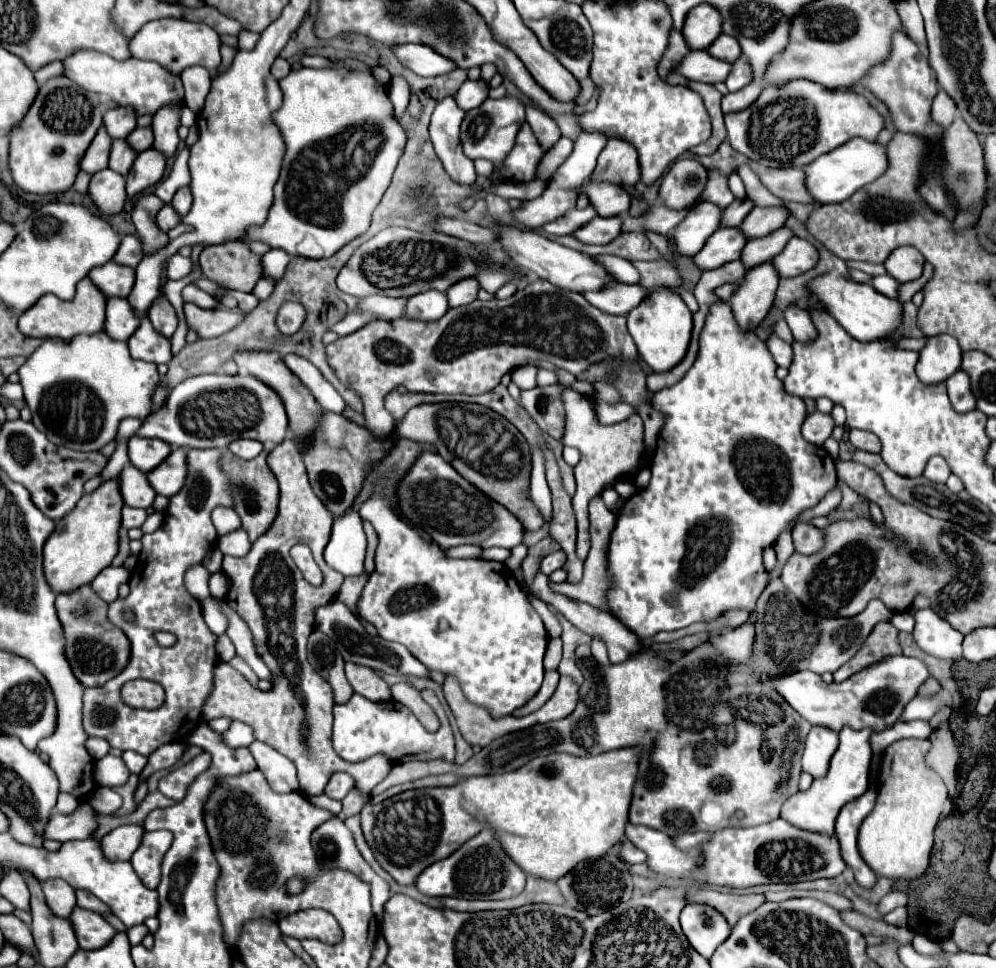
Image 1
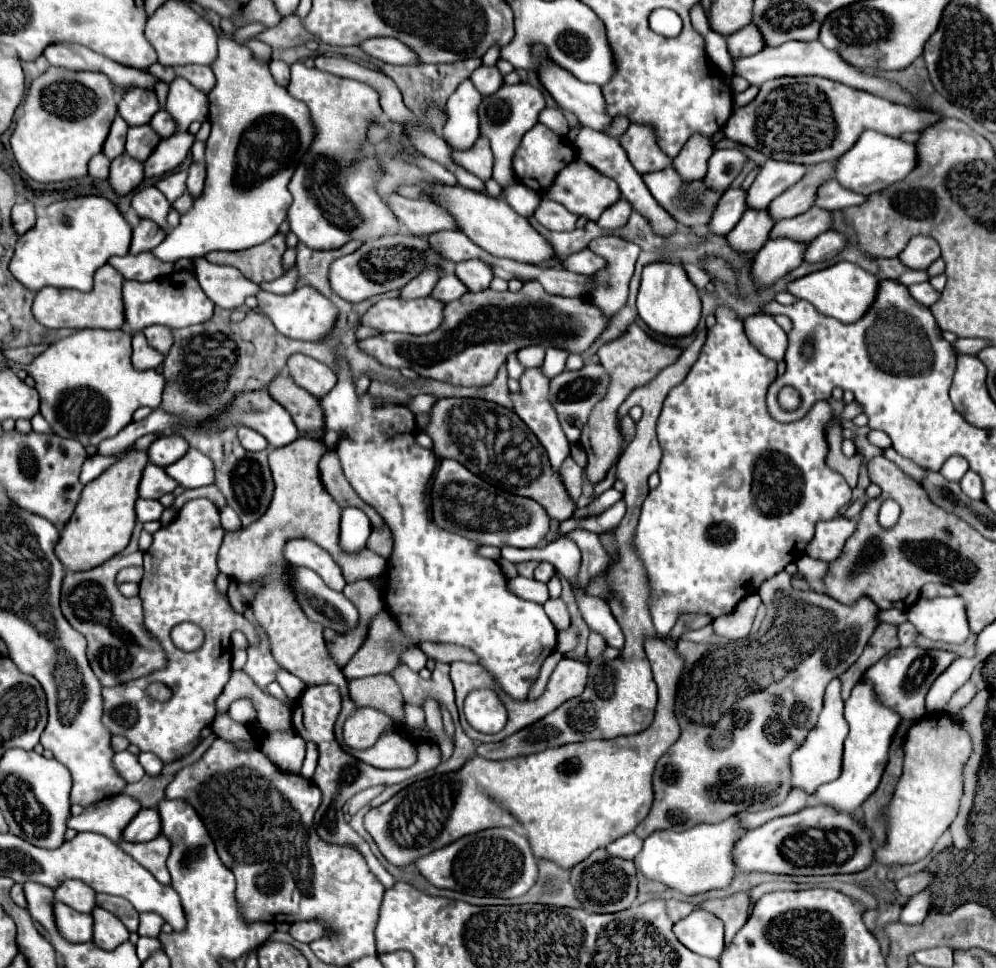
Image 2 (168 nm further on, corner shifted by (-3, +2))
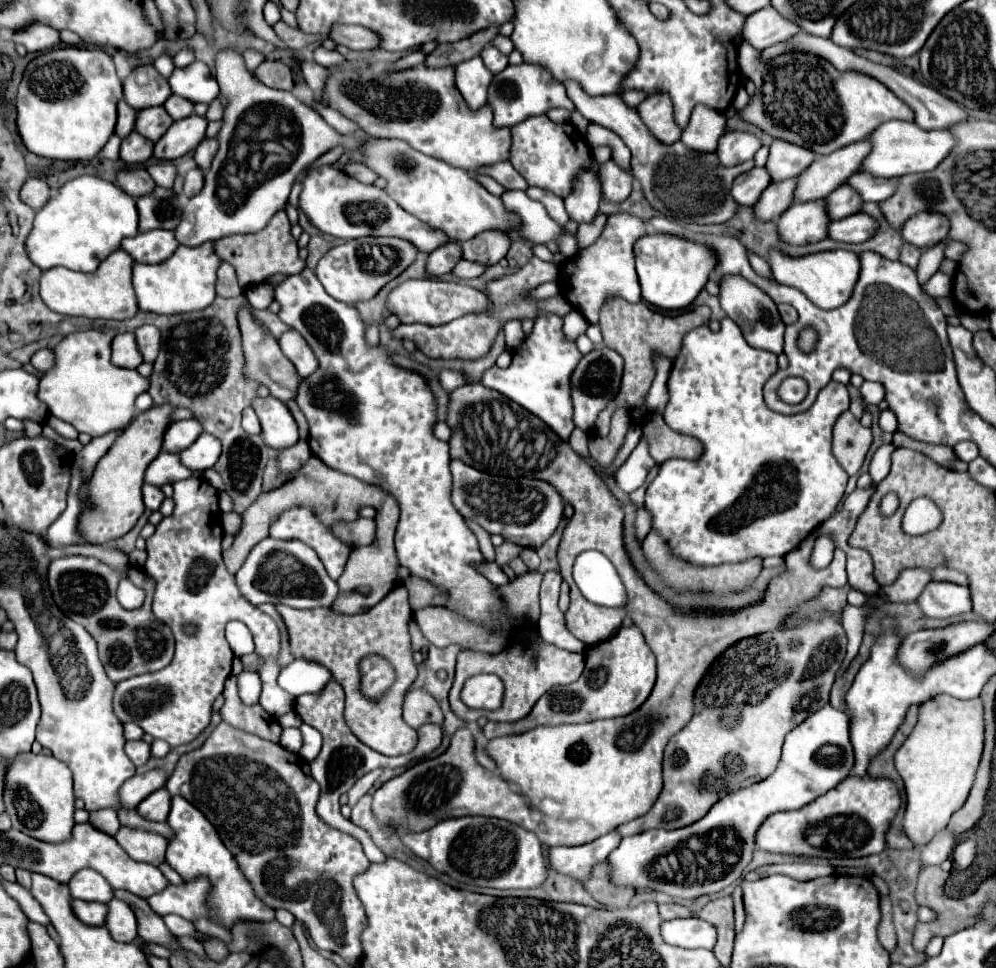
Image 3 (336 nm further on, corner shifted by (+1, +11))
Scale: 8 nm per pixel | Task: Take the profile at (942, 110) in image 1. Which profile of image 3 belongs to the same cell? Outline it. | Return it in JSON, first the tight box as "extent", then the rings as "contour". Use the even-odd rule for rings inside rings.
{"extent":[738,40,914,154],"contour":[[[746,40],[740,44],[738,64],[756,86],[754,98],[740,114],[746,122],[756,124],[774,138],[784,138],[816,154],[830,154],[868,138],[878,124],[914,120],[910,106],[872,76],[864,76],[862,72],[838,72],[830,62],[802,52],[786,52],[768,62],[762,62],[760,54],[762,52],[752,48]]]}

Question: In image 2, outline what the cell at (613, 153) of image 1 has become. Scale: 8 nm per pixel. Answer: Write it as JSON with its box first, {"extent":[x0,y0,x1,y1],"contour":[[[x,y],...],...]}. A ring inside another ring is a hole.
{"extent":[618,123,672,175],"contour":[[[632,123],[626,133],[618,139],[622,149],[626,151],[630,163],[634,169],[644,175],[652,171],[660,171],[668,167],[672,161],[658,149],[654,131],[648,125],[636,125]]]}

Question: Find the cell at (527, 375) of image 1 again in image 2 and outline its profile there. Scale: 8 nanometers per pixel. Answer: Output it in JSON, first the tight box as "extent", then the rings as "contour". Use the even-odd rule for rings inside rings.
{"extent":[540,349,568,379],"contour":[[[548,349],[548,351],[546,351],[546,359],[544,359],[544,363],[540,365],[542,373],[544,373],[548,379],[556,377],[558,373],[564,371],[566,357],[568,357],[568,353],[562,351],[562,349]]]}

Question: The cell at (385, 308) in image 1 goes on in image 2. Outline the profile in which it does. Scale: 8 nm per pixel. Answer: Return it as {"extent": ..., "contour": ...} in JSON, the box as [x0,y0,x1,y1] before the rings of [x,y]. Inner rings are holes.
{"extent":[400,269,442,299],"contour":[[[426,269],[424,273],[420,273],[418,277],[414,277],[400,293],[402,299],[420,299],[420,297],[428,297],[432,287],[436,285],[438,277],[440,277],[442,269]]]}

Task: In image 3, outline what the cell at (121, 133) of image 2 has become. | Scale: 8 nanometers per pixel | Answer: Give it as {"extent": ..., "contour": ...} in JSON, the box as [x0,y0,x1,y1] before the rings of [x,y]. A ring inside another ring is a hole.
{"extent":[116,100,138,136],"contour":[[[124,100],[118,104],[118,122],[116,122],[116,134],[118,136],[128,136],[132,130],[134,130],[134,124],[136,124],[136,116],[138,116],[138,110],[130,108]]]}

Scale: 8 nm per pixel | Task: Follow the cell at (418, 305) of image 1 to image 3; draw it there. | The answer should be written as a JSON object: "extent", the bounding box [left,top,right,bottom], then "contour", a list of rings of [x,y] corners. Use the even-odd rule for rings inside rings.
{"extent":[452,260,486,278],"contour":[[[460,260],[452,272],[454,272],[458,278],[476,278],[476,276],[480,276],[484,270],[486,270],[484,264],[470,262],[470,260]]]}

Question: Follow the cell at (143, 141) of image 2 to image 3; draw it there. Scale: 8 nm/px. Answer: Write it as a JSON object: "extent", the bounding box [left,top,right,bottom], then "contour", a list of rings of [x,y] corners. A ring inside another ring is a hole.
{"extent":[136,106,172,140],"contour":[[[156,106],[156,108],[146,108],[142,112],[138,112],[138,120],[136,120],[136,132],[140,132],[142,136],[150,138],[150,140],[158,140],[170,126],[172,126],[172,118],[166,112],[164,106]]]}

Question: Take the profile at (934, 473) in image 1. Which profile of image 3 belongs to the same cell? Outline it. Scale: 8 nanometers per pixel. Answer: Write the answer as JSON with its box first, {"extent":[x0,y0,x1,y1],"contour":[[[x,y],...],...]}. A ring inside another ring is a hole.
{"extent":[954,442,980,462],"contour":[[[958,442],[954,446],[954,452],[958,454],[960,460],[966,460],[966,462],[972,462],[980,452],[978,452],[978,446],[974,442]]]}

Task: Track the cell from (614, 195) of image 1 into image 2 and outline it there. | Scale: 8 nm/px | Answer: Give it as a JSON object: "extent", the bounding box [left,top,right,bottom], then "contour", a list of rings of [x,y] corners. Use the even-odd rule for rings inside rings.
{"extent":[546,161,622,221],"contour":[[[572,161],[570,165],[566,165],[566,169],[562,169],[562,173],[558,173],[558,181],[554,181],[554,189],[546,193],[546,199],[554,199],[564,207],[568,207],[572,213],[586,215],[588,219],[596,221],[604,209],[608,209],[610,205],[622,199],[622,193],[616,181],[612,181],[610,177],[604,177],[584,161]]]}

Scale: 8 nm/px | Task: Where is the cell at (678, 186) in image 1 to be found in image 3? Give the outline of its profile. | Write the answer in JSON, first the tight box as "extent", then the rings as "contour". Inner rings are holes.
{"extent":[682,104,726,152],"contour":[[[698,104],[692,110],[690,122],[682,132],[682,142],[690,150],[698,152],[714,152],[718,146],[718,138],[724,134],[726,116],[714,108]]]}

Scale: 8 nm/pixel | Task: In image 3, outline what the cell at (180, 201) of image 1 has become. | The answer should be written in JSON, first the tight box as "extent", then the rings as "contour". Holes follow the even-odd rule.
{"extent":[194,138,218,170],"contour":[[[204,138],[204,140],[198,144],[198,148],[196,148],[194,162],[196,162],[202,170],[208,170],[212,158],[216,156],[216,152],[218,152],[218,140],[216,140],[216,138]]]}

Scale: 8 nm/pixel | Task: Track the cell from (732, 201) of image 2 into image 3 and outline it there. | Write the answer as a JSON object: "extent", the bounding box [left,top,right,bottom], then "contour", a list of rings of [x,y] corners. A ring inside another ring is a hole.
{"extent":[732,168,770,206],"contour":[[[752,168],[750,172],[740,174],[734,180],[732,196],[740,206],[754,206],[758,202],[758,196],[770,186],[770,174],[766,168]]]}

